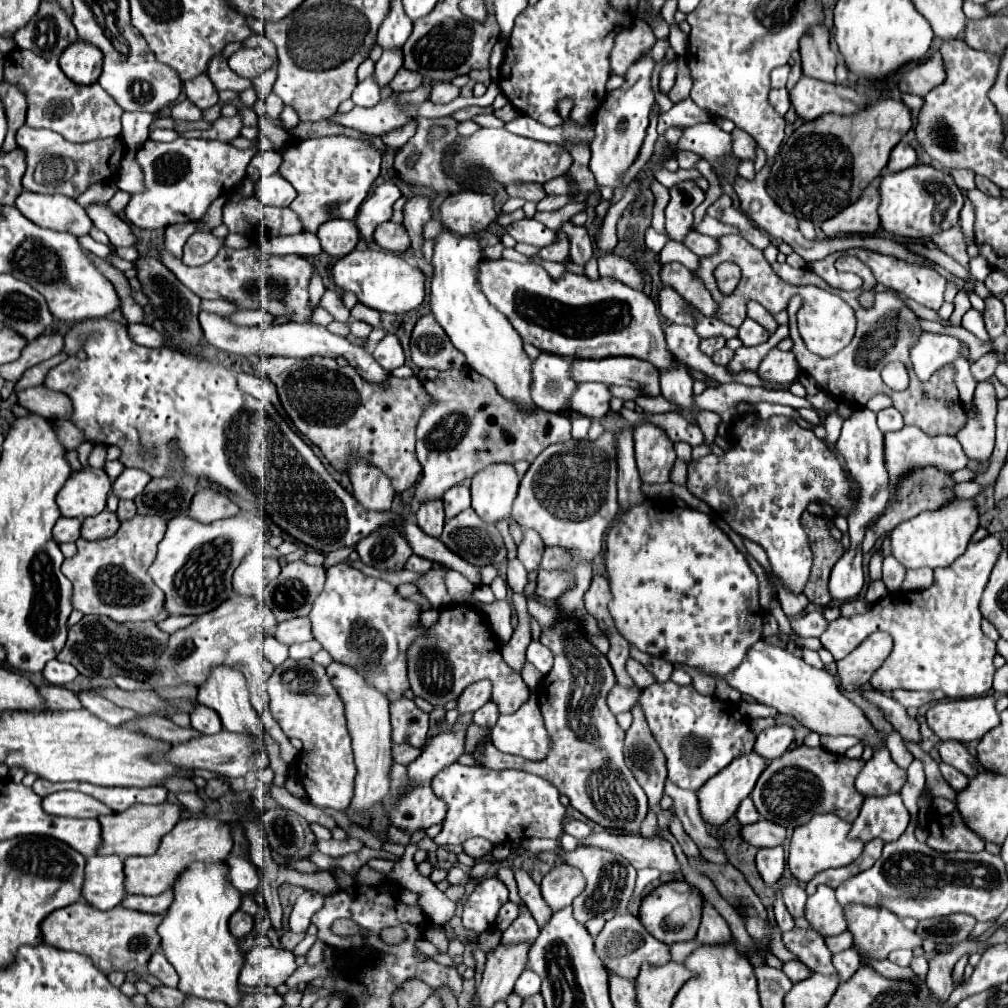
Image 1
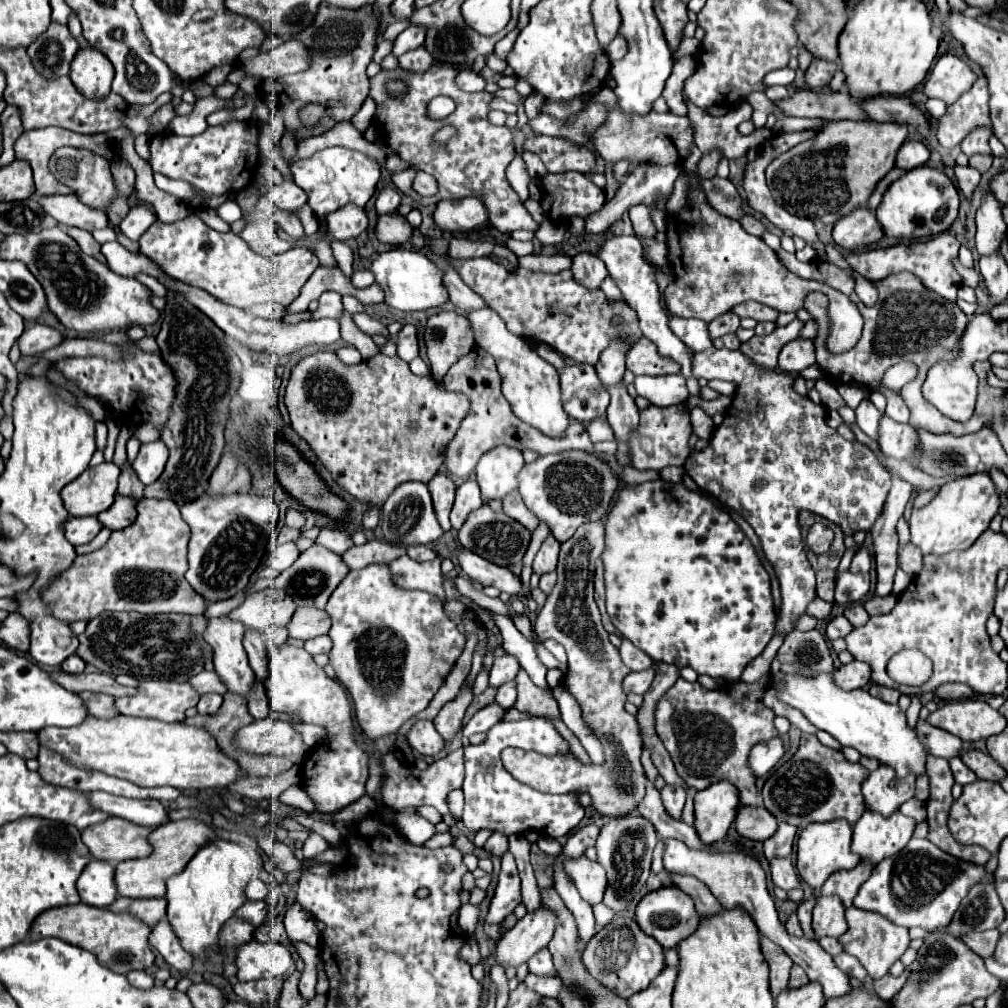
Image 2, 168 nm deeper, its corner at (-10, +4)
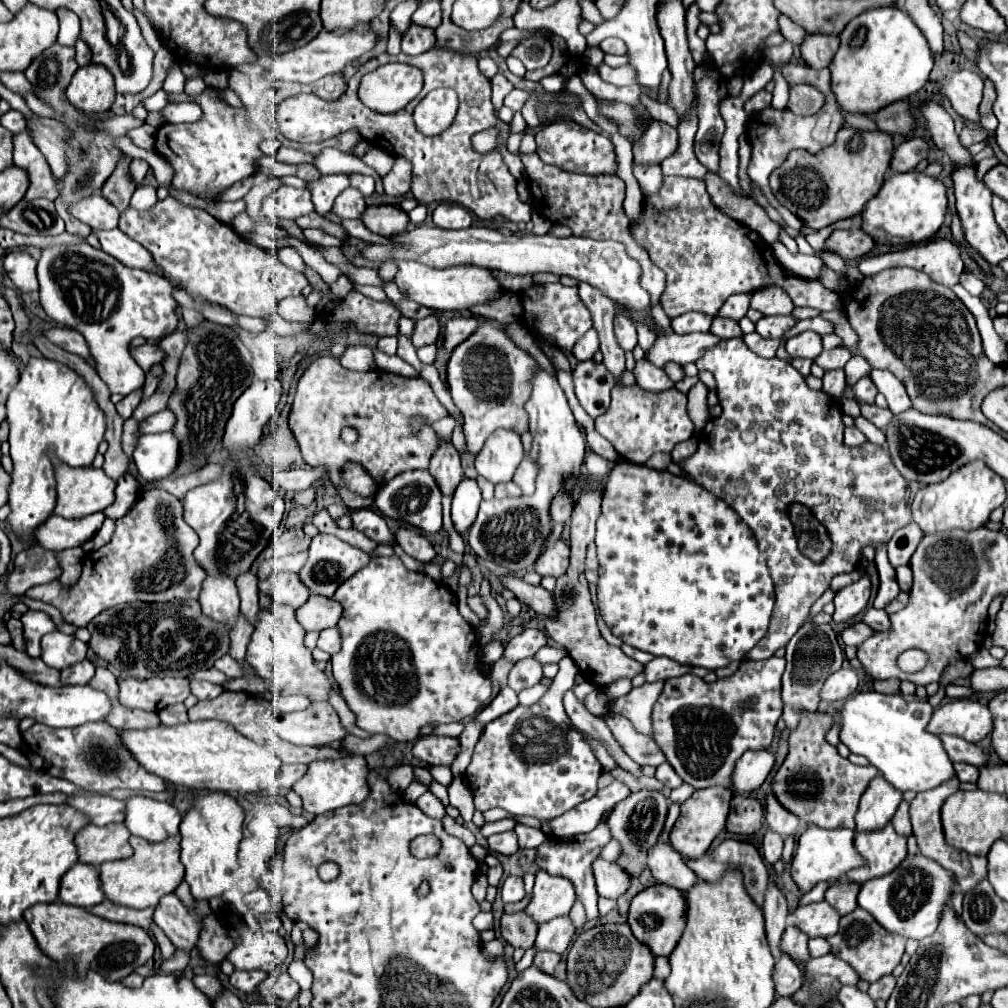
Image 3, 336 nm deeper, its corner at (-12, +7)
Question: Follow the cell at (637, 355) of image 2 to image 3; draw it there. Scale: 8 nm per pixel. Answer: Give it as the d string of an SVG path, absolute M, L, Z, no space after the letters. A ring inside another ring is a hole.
M711 332L707 334L669 334L669 336L659 336L651 350L645 354L645 360L651 362L657 368L663 368L667 362L677 362L681 366L695 362L705 354L705 348L711 348L711 344L719 342Z

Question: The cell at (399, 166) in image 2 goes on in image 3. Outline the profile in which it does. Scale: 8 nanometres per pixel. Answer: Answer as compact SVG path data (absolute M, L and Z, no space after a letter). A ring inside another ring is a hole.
M395 158L391 172L383 176L383 186L387 196L403 196L409 192L409 180L411 180L412 164L405 158Z

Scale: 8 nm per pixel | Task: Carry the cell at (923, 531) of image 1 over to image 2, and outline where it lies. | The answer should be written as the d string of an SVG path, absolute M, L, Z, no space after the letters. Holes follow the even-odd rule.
M975 473L971 477L961 477L939 487L937 495L921 509L913 509L909 517L911 543L921 549L921 553L945 555L955 549L971 547L977 537L989 527L989 521L999 509L999 493L987 473Z

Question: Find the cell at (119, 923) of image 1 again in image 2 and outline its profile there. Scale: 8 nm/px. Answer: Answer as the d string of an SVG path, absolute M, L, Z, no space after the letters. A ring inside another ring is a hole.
M77 903L67 907L53 907L43 911L43 915L35 917L29 939L57 937L85 951L93 951L93 955L99 959L99 963L103 963L103 967L125 975L133 969L149 969L155 963L155 953L151 951L147 941L149 933L151 927L147 927L143 921L129 913L111 913L109 909Z

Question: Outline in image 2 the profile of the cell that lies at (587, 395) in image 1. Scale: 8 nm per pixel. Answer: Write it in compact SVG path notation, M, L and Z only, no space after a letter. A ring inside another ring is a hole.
M611 343L603 355L599 355L599 363L595 365L599 379L607 385L617 383L625 373L625 355L629 347L623 347L623 343Z

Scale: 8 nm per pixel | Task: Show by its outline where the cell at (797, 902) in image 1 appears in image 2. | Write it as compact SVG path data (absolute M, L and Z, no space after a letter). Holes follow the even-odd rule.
M779 857L779 859L771 859L769 861L769 867L771 867L771 877L773 877L773 883L785 891L793 889L793 887L799 887L801 881L795 873L795 867L791 863L789 857Z

